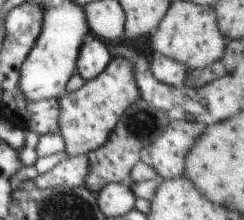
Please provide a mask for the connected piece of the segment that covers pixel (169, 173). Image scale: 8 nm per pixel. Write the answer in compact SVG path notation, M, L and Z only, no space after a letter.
M172 118L161 137L158 137L157 141L149 145L147 149L141 150L140 161L145 163L145 165L149 165L149 167L153 167L159 179L179 179L179 177L184 175L187 153L191 151L191 147L195 145L195 141L203 133L205 133L205 125L202 123Z

